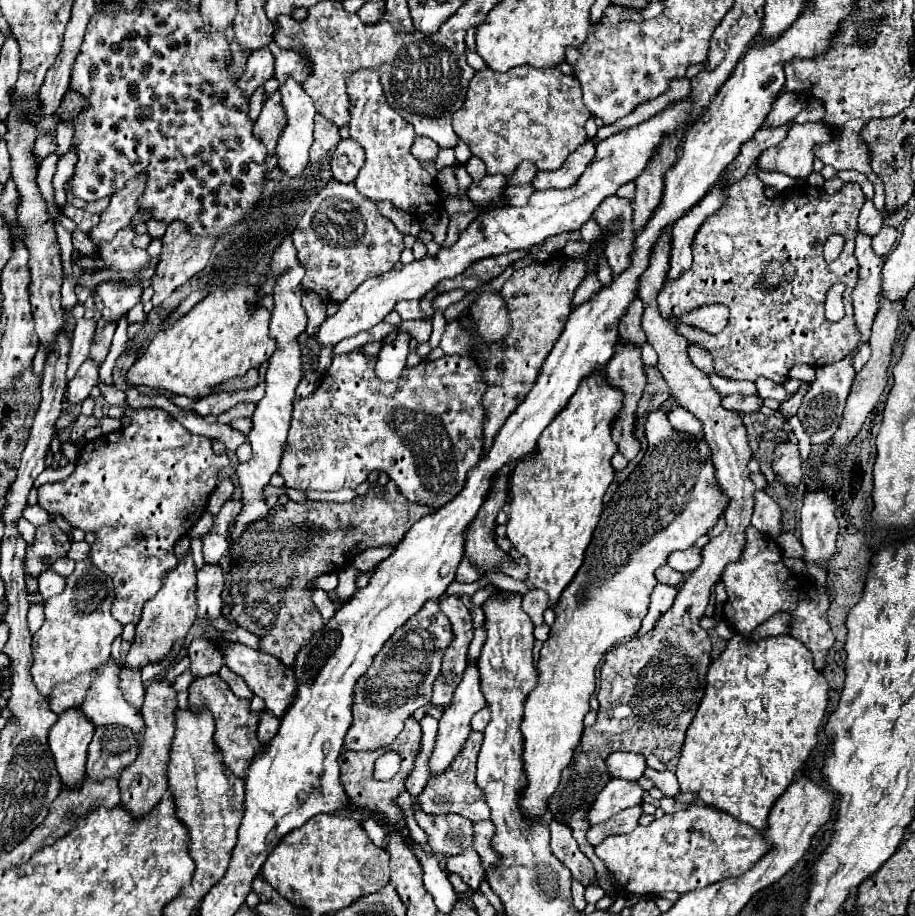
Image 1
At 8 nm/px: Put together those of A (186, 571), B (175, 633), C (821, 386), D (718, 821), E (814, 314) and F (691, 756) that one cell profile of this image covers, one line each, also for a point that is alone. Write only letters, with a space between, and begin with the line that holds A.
A B
C
D
E
F

